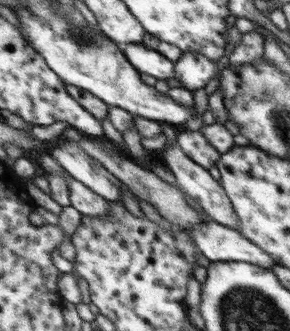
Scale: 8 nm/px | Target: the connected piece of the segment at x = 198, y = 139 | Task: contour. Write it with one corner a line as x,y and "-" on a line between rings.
178,128
177,144
183,149
190,159
193,159
198,165
210,167
217,165
217,161
221,158
221,153
202,135
201,131
187,131

